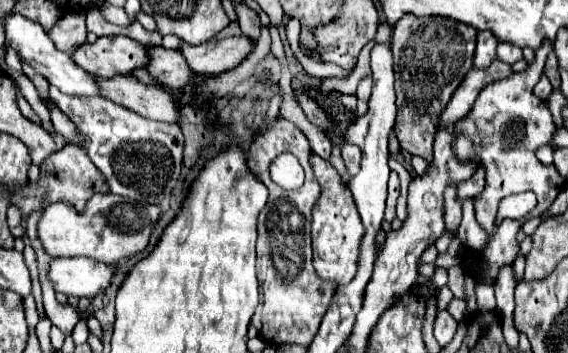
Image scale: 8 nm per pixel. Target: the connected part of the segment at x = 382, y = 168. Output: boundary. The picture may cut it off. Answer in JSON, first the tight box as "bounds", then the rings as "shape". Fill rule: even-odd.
{"bounds":[345,41,395,271],"shape":[[[391,41],[387,43],[375,43],[373,51],[371,51],[371,71],[373,71],[373,93],[369,99],[369,109],[367,113],[357,119],[345,135],[347,143],[355,143],[359,145],[363,159],[361,159],[361,171],[351,179],[349,189],[353,185],[353,197],[359,209],[359,215],[363,219],[365,225],[365,237],[363,241],[371,241],[371,271],[373,271],[373,263],[375,263],[375,235],[381,227],[383,221],[383,211],[385,211],[385,199],[387,199],[387,179],[389,179],[389,149],[387,149],[387,137],[393,129],[395,123],[395,89],[393,89],[393,81],[395,81],[395,71],[393,71],[393,53],[391,53]]]}

